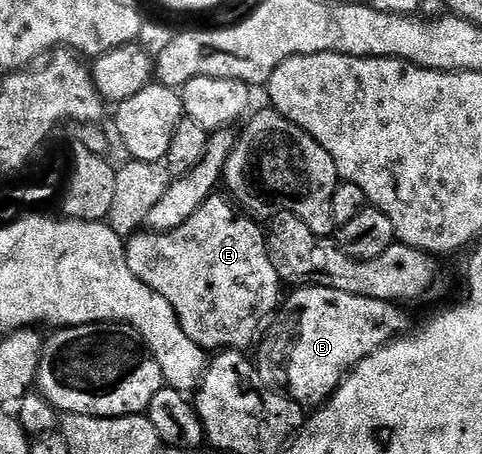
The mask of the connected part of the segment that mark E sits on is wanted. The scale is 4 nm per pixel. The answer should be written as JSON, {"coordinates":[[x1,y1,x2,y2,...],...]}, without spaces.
{"coordinates":[[220,197,207,198,202,208,184,221,182,228,167,230,165,234,141,232,133,234,126,242,130,272,170,302,186,336,206,352,249,349,282,300,282,283,270,260,265,231,261,227,259,230,250,219,243,218,248,217,243,213,236,214,237,207,227,197]]}

